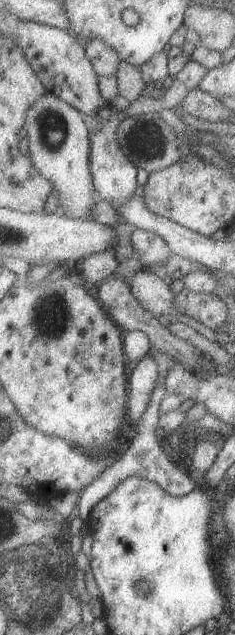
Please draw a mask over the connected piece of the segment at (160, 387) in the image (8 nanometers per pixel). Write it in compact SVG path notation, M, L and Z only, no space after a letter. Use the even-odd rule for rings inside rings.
M156 352L153 358L156 358L158 366L160 366L160 378L156 382L156 390L152 394L152 400L148 404L148 410L146 414L142 416L140 420L140 426L137 426L136 438L132 441L129 449L125 451L118 462L114 462L110 468L106 468L92 484L85 488L84 493L78 500L77 510L79 511L79 518L82 522L88 524L90 516L92 516L92 510L100 503L100 500L104 500L110 492L116 490L118 484L122 484L126 478L130 476L142 476L142 478L148 478L156 484L160 484L166 492L176 497L184 497L191 494L195 489L199 489L198 482L194 478L190 478L188 469L180 465L177 460L164 450L163 442L158 436L158 418L161 415L160 408L167 393L168 372L172 368L172 364L176 364L177 360L172 354L166 354L166 352Z

